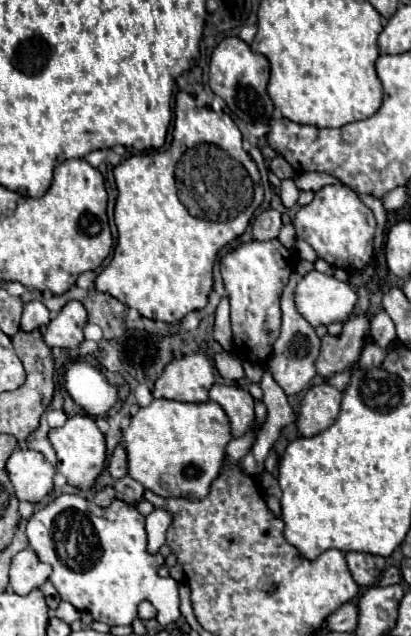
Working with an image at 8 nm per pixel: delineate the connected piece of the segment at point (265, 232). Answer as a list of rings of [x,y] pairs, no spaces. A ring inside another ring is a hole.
[[[271,208],[261,212],[253,222],[253,236],[259,242],[277,238],[279,230],[281,230],[281,214],[277,210],[271,210]]]

